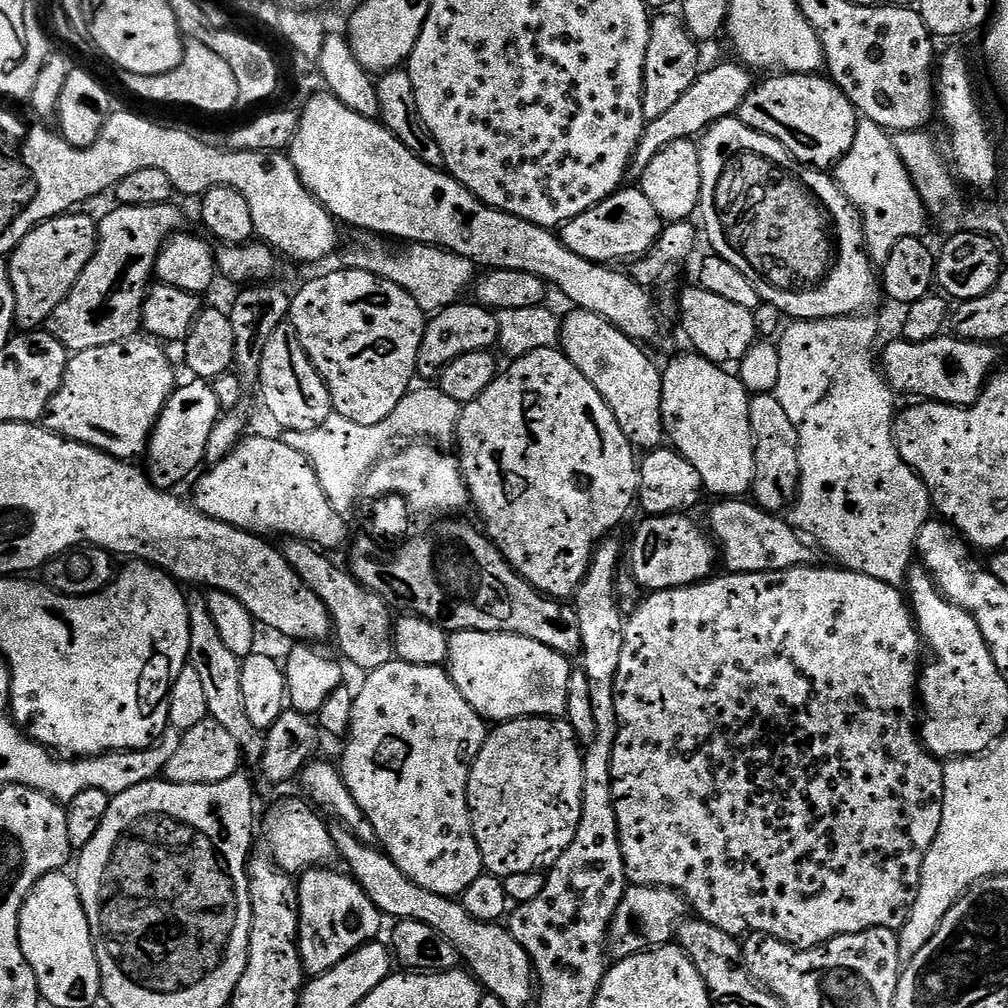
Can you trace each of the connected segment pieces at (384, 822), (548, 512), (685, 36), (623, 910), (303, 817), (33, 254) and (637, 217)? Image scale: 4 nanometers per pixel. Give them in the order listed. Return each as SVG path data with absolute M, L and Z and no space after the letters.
M393 658L386 666L378 666L378 670L367 673L363 677L364 685L361 686L360 692L355 693L356 701L354 702L354 714L348 727L346 743L344 748L344 761L339 761L338 767L344 774L344 781L358 806L364 812L364 817L374 826L376 839L379 847L388 853L388 857L422 890L430 890L434 894L443 896L459 897L484 872L484 863L480 857L480 851L476 845L476 839L472 833L472 819L468 813L468 770L470 767L470 758L474 758L482 750L484 739L489 734L486 722L462 698L462 690L454 686L454 682L448 676L443 667L434 665L410 665L406 661Z
M559 347L534 350L525 356L515 357L509 364L512 365L505 372L503 369L497 375L496 381L490 386L486 386L486 390L482 390L482 394L478 394L478 398L474 398L474 402L463 405L460 409L460 421L454 441L455 447L460 447L460 452L458 451L460 468L467 482L471 503L474 508L476 504L481 518L484 519L483 527L486 529L486 535L503 554L508 565L545 596L572 598L575 597L582 578L586 578L586 570L590 566L590 558L594 554L597 544L604 537L613 535L617 531L616 527L627 518L628 511L637 503L640 490L638 452L632 447L626 434L622 434L622 426L618 426L618 418L614 418L614 414L602 398L602 394L598 394L598 390L594 390L594 386L586 378L586 374L582 374L582 370L578 370L578 366L569 362Z
M656 14L651 17L650 42L646 46L646 66L644 67L644 93L642 110L645 121L667 114L680 101L682 94L694 86L702 71L700 64L701 45L688 32L679 15Z
M632 884L624 892L622 902L608 927L608 951L616 960L625 960L650 948L663 948L673 943L677 928L685 919L686 901L680 893L669 888L651 888Z
M307 799L304 800L284 800L274 805L264 820L264 836L272 847L271 855L289 874L299 874L317 866L332 866L338 860L329 825L324 825L320 821L321 813Z
M73 210L31 228L26 238L20 240L6 260L10 286L14 290L17 329L36 330L51 321L54 310L58 310L82 270L86 270L96 252L97 239L97 221L92 221L84 210Z
M625 186L619 192L615 192L610 198L598 202L598 206L586 210L586 214L578 214L578 218L570 218L565 224L561 224L558 229L558 235L566 246L566 250L574 250L574 254L578 254L578 258L593 260L595 264L611 265L616 262L612 260L631 262L640 259L642 254L646 254L660 241L661 227L660 215L658 210L654 210L654 206L650 203L650 198L646 198L646 194L642 194L639 187L632 186L631 188L631 186Z

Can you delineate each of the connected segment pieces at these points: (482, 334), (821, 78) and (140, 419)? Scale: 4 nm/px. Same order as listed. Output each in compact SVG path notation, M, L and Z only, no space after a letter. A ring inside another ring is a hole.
M457 302L448 308L443 308L425 323L422 346L418 350L418 362L416 363L416 371L421 381L431 381L428 380L431 376L432 379L439 377L440 371L454 358L462 354L491 349L499 341L500 331L495 315L475 302L464 303Z
M772 74L769 75L769 80L764 80L753 87L750 95L744 99L742 106L740 107L738 118L746 126L750 126L754 130L758 130L762 134L766 134L770 138L774 138L778 142L782 142L782 146L786 146L786 150L794 159L801 160L804 164L807 164L814 168L821 170L828 170L833 167L837 162L843 158L850 150L850 146L854 143L854 136L856 130L856 124L858 121L858 113L856 107L850 102L850 98L846 98L844 91L837 86L827 75L824 74Z
M140 339L110 342L110 346L75 353L66 366L62 386L46 406L43 427L119 460L132 462L135 456L143 457L162 410L178 387L178 379L171 358L160 349L163 347L155 339Z

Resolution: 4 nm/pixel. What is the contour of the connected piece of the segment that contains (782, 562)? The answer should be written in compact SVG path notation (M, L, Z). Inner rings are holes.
M724 498L716 502L708 516L708 524L710 535L722 553L723 567L725 564L729 573L777 572L817 563L817 549L787 519L766 512L759 504L747 499Z

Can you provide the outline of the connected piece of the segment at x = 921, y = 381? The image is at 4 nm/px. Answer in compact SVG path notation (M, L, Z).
M941 334L926 342L910 342L903 338L892 340L882 348L882 371L893 393L905 392L912 398L923 398L928 402L939 402L952 408L969 408L984 392L990 377L997 371L996 352L991 343L982 340L961 340L952 334Z

